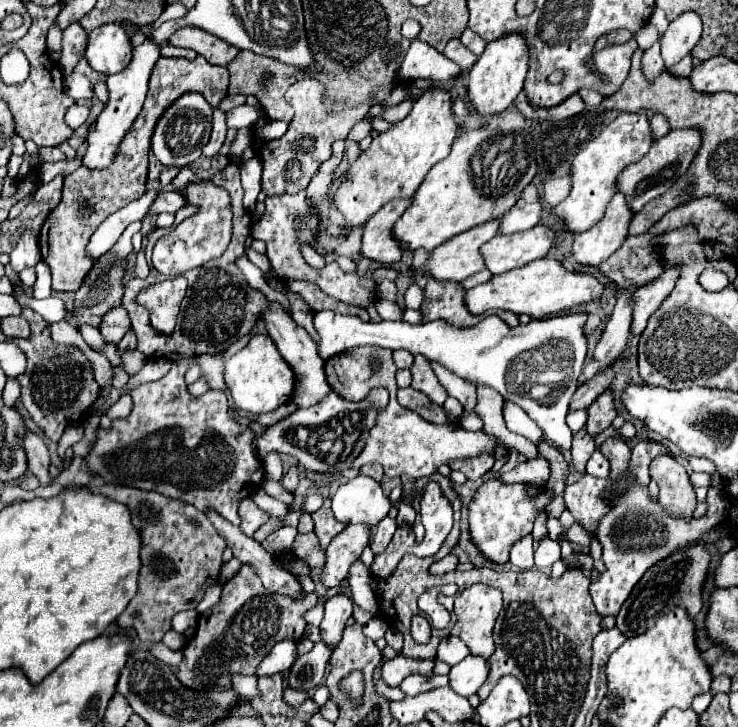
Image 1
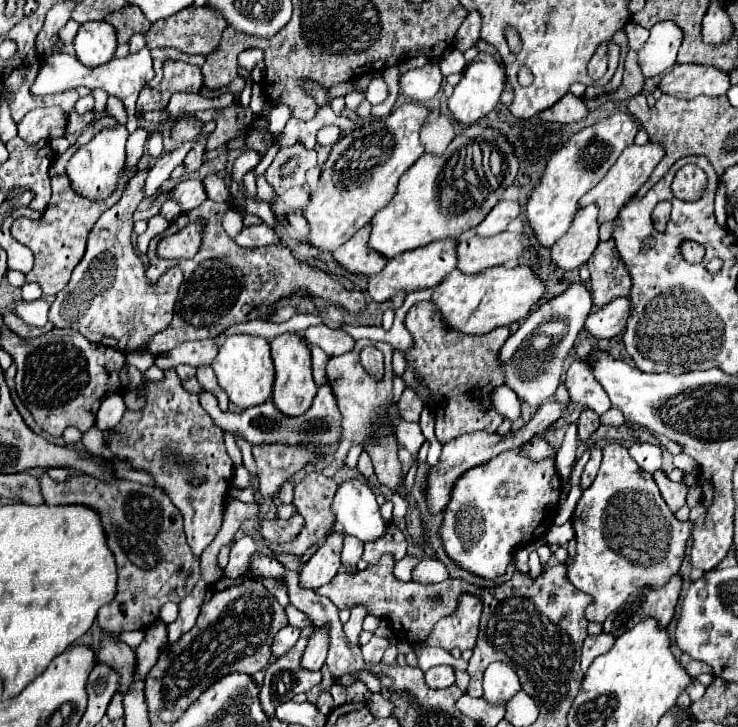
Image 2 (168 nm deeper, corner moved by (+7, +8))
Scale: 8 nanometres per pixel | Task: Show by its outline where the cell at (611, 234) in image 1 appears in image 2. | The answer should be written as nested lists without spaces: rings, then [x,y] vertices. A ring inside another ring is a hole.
[[[588,204],[576,214],[572,228],[552,246],[552,262],[564,270],[580,268],[598,246],[598,206]]]

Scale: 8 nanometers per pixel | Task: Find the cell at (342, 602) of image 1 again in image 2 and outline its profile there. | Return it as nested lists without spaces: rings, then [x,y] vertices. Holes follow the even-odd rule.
[[[316,626],[308,638],[308,646],[306,646],[306,652],[302,658],[302,666],[308,670],[320,670],[322,664],[326,662],[328,646],[330,646],[330,628]]]

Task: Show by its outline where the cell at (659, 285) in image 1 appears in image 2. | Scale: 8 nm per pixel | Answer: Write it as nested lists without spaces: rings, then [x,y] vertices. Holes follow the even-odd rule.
[[[630,294],[618,296],[606,306],[598,308],[586,318],[586,330],[598,340],[610,340],[618,336],[630,318]]]

